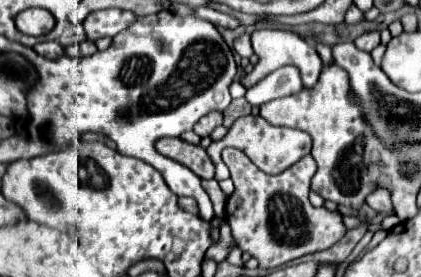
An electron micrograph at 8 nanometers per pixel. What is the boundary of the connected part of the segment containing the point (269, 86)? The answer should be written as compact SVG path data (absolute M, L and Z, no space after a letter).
M283 66L283 68L275 70L275 72L271 72L271 74L267 74L265 78L261 78L251 88L247 88L245 98L249 100L249 104L261 106L261 104L265 104L269 100L297 94L303 88L305 86L301 82L299 70L293 68L293 66Z

